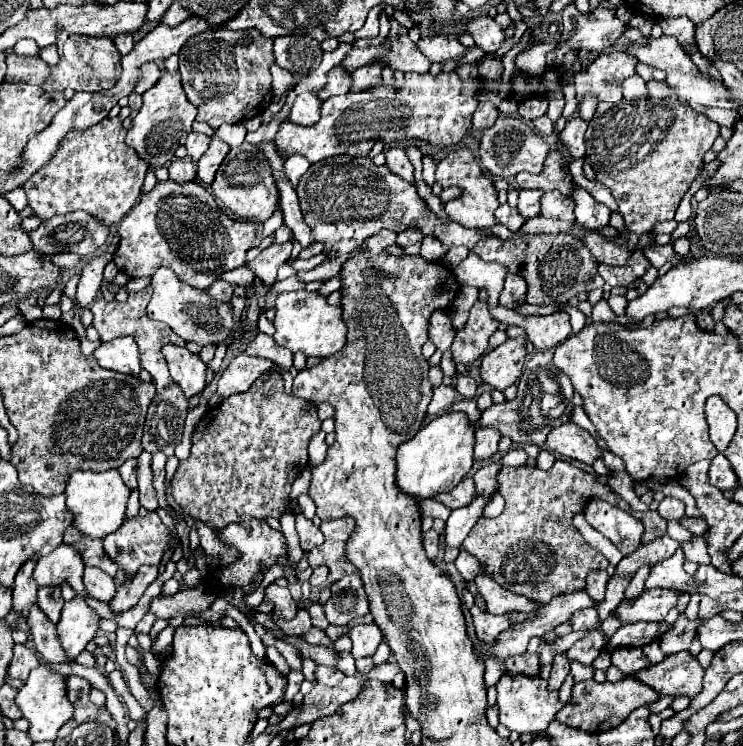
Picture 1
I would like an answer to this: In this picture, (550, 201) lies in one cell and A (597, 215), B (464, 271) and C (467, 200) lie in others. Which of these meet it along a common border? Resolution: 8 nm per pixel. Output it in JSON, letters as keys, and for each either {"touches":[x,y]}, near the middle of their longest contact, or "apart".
{"A":{"touches":[574,206]},"B":"apart","C":"apart"}

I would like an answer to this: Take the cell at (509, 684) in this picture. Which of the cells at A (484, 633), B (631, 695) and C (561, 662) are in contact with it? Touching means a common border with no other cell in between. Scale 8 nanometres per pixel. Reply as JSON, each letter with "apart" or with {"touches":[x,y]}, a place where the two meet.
{"A":"apart","B":{"touches":[558,711]},"C":{"touches":[550,688]}}

